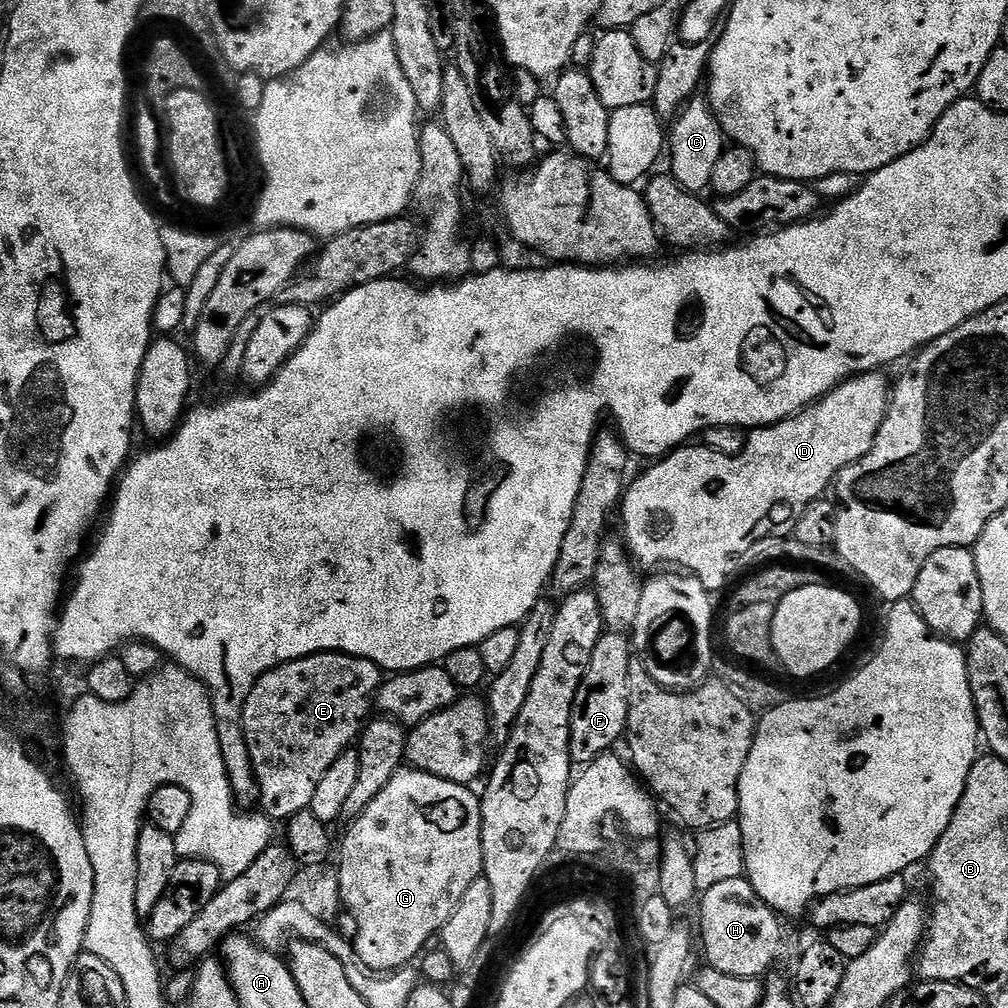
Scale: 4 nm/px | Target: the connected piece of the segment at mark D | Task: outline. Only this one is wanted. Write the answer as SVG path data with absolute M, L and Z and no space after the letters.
M883 371L863 372L860 376L849 376L842 384L837 384L832 391L827 392L821 400L814 404L809 404L794 416L789 416L786 420L779 420L776 424L770 424L766 428L754 428L748 432L748 441L742 450L742 454L737 456L727 456L726 454L718 454L714 450L705 448L699 443L692 442L687 446L673 448L667 456L657 459L653 468L648 468L636 481L629 483L624 489L622 503L618 508L618 516L624 519L624 533L622 539L628 549L628 555L641 569L652 568L648 570L656 570L664 566L675 566L677 569L683 570L685 573L698 577L709 590L717 590L728 580L728 567L732 564L735 556L740 556L743 552L748 552L755 546L756 540L764 540L767 536L784 536L795 533L798 518L802 518L802 510L806 510L806 506L810 502L821 499L825 495L824 492L833 487L836 475L846 466L850 466L854 462L858 462L858 458L862 458L870 450L870 446L874 446L878 430L882 426L882 422L888 413L888 401L890 399L890 380L884 377Z

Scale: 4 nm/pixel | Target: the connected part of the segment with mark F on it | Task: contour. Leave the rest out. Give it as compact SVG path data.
M615 630L605 631L598 646L594 646L594 654L590 658L590 666L582 678L582 686L578 686L578 694L574 694L574 706L570 714L570 754L573 765L585 766L604 752L611 752L615 744L625 739L628 730L628 675L630 674L630 658L634 649L625 633Z

